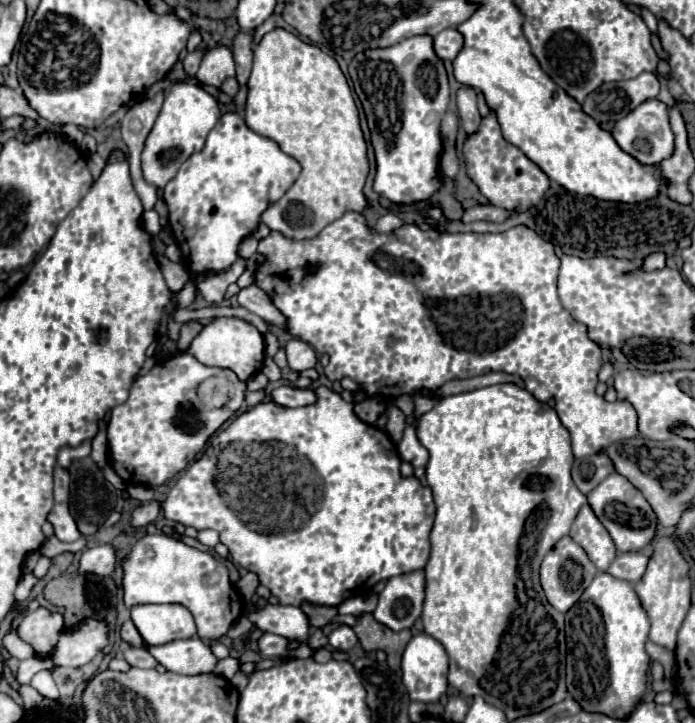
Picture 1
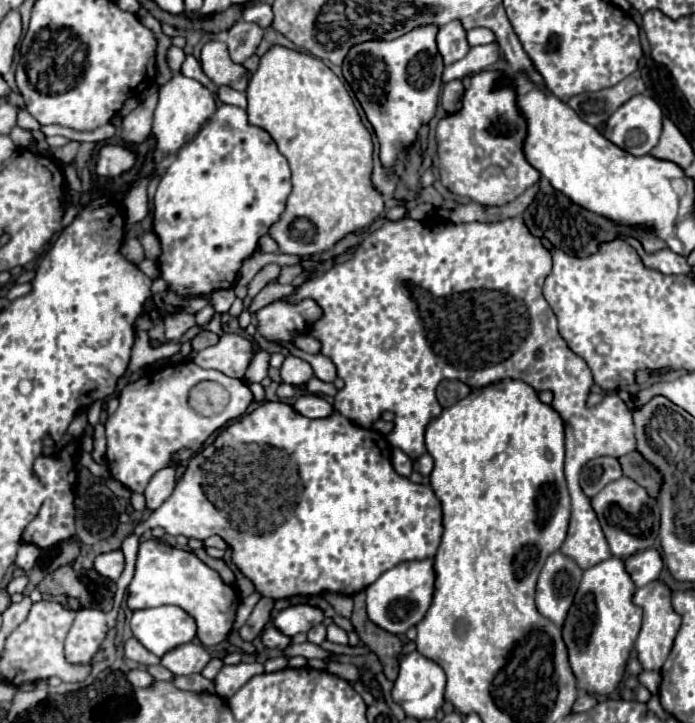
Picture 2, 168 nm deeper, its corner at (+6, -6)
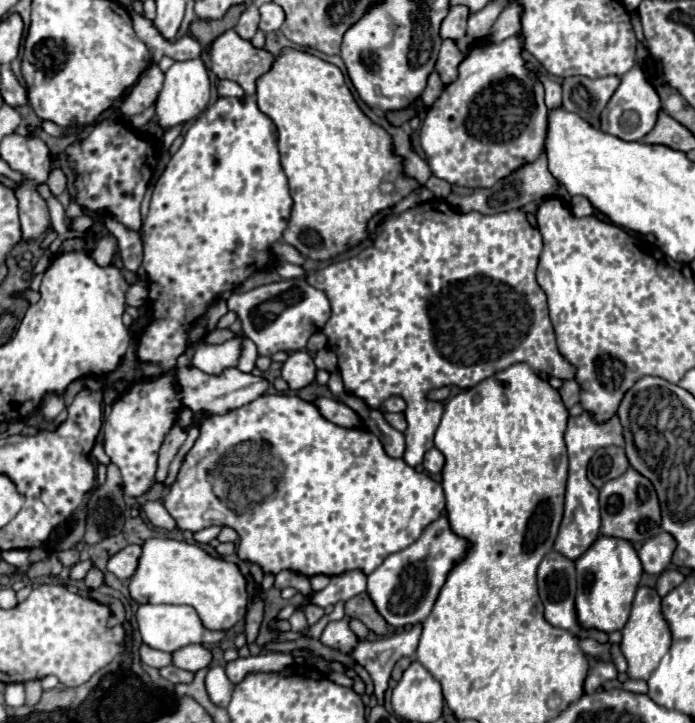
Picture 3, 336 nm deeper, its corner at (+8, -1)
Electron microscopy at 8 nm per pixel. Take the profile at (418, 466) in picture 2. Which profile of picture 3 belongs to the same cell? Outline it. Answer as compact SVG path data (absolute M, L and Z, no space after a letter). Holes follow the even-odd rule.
M430 448L424 456L422 466L430 472L430 474L440 474L444 468L444 454L438 448Z

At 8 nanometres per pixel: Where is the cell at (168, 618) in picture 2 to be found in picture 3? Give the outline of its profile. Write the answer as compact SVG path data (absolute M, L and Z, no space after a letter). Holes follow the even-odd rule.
M144 604L138 608L138 626L144 644L162 652L176 652L188 644L216 644L224 638L224 632L210 632L202 626L196 610L192 606L172 606L172 604Z

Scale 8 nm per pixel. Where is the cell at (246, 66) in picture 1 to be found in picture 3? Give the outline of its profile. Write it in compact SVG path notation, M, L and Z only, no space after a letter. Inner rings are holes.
M250 4L250 6L242 12L242 16L240 16L240 20L238 20L238 24L236 24L234 30L236 30L242 38L250 40L250 38L256 34L256 30L258 30L258 22L260 22L260 12L258 12L258 8L256 8L254 4Z

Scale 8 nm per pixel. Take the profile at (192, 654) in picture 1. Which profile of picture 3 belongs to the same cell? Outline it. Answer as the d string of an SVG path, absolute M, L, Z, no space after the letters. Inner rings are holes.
M190 644L190 646L184 646L178 652L174 652L172 662L174 662L174 666L178 666L182 670L198 672L198 670L210 666L212 652L208 648L204 648L202 644Z

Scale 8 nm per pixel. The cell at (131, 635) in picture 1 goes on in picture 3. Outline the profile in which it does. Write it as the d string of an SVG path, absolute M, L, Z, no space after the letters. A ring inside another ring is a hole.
M146 644L140 646L140 658L144 664L148 666L154 666L154 668L164 668L164 666L170 666L172 664L172 656L168 652L160 652L160 650L154 650Z

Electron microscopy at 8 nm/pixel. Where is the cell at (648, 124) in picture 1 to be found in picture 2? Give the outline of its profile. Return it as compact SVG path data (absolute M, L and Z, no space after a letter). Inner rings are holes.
M646 95L626 101L610 119L604 137L630 155L648 155L658 145L662 131L662 109Z

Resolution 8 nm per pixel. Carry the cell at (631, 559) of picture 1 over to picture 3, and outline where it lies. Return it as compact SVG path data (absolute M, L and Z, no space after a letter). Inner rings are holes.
M664 530L658 536L644 542L644 546L638 550L644 572L662 574L668 568L668 562L672 560L674 548L676 548L676 540L672 540L672 536L668 536L668 532Z

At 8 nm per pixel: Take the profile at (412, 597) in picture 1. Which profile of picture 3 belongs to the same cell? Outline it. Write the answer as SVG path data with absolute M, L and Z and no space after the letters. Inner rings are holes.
M442 512L440 518L436 518L424 528L422 536L414 544L396 554L390 554L368 576L368 594L384 620L394 628L424 622L438 598L440 588L444 586L448 572L452 570L452 564L456 564L456 560L464 560L466 554L468 540L460 540L460 536L452 532L448 516L446 512Z

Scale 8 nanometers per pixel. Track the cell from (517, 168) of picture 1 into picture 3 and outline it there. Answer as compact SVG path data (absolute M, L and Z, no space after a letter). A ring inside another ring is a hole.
M514 34L502 42L478 40L458 68L458 78L444 86L440 98L428 108L428 114L420 128L420 144L426 154L426 162L434 176L464 188L490 188L500 178L512 174L516 168L534 162L548 132L548 108L544 104L544 86L528 68L522 58L524 36Z

